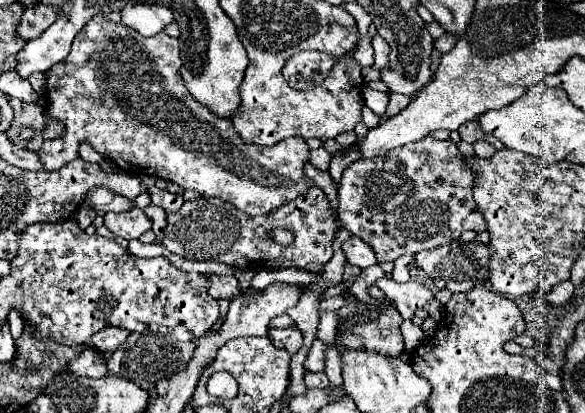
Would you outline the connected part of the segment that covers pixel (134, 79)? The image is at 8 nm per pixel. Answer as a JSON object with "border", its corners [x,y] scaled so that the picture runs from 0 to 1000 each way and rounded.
{"border":[[[162,39],[128,87],[115,145],[77,174],[80,271],[111,300],[111,324],[101,339],[74,344],[67,363],[74,412],[94,416],[115,392],[128,387],[135,344],[149,339],[173,378],[193,387],[214,416],[227,416],[234,426],[268,426],[285,441],[299,441],[309,455],[337,460],[347,475],[378,479],[381,489],[391,489],[429,523],[474,508],[480,494],[504,484],[535,450],[518,416],[521,397],[528,392],[528,354],[521,339],[494,334],[467,358],[419,349],[419,339],[405,329],[395,291],[374,291],[354,262],[344,262],[344,252],[337,252],[323,223],[316,223],[306,160],[306,102],[282,77],[248,92],[210,58],[183,48],[179,39]]]}

